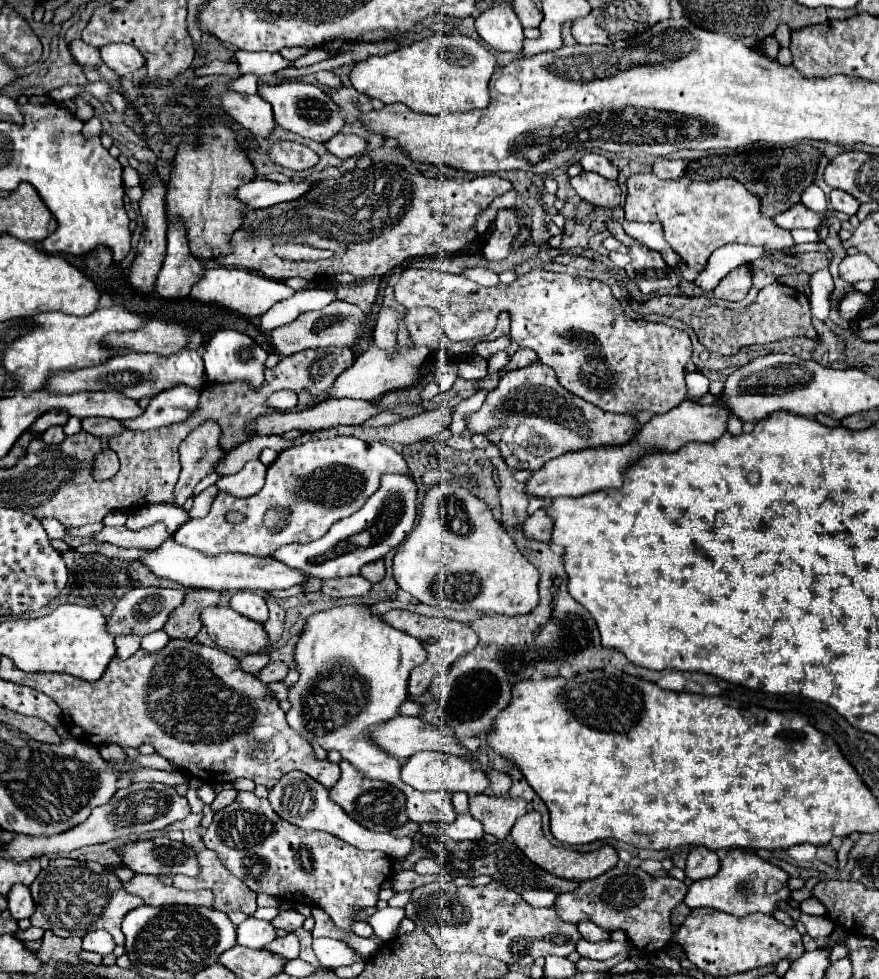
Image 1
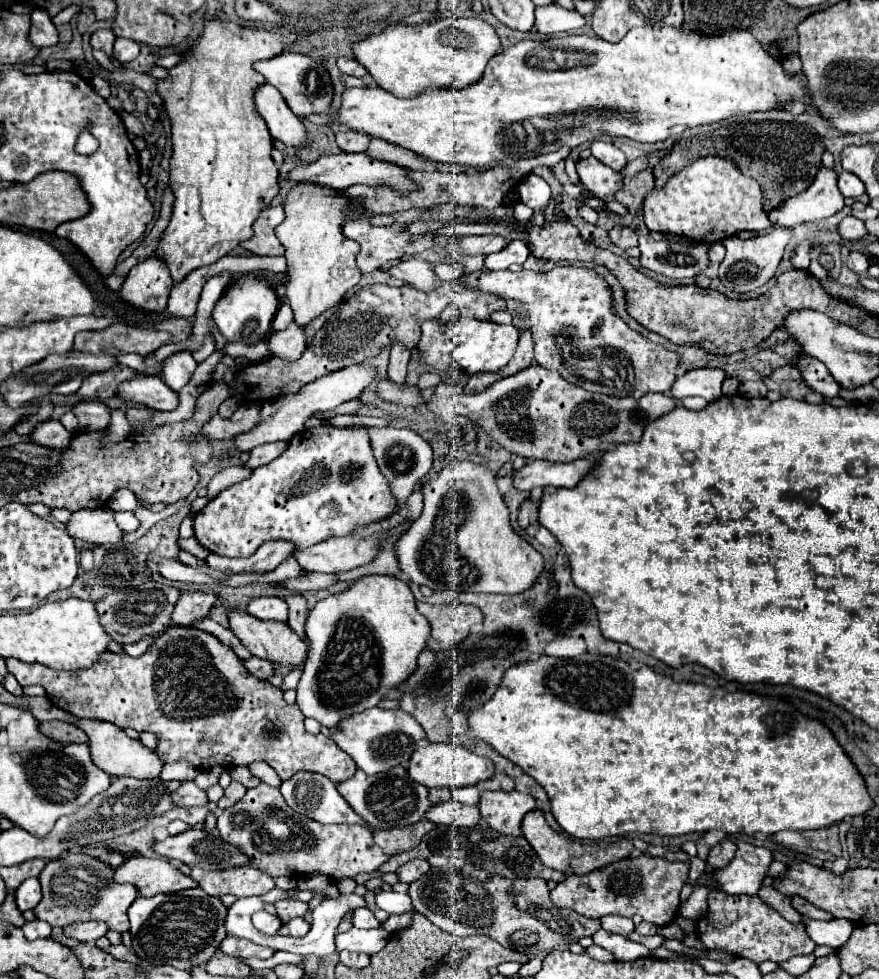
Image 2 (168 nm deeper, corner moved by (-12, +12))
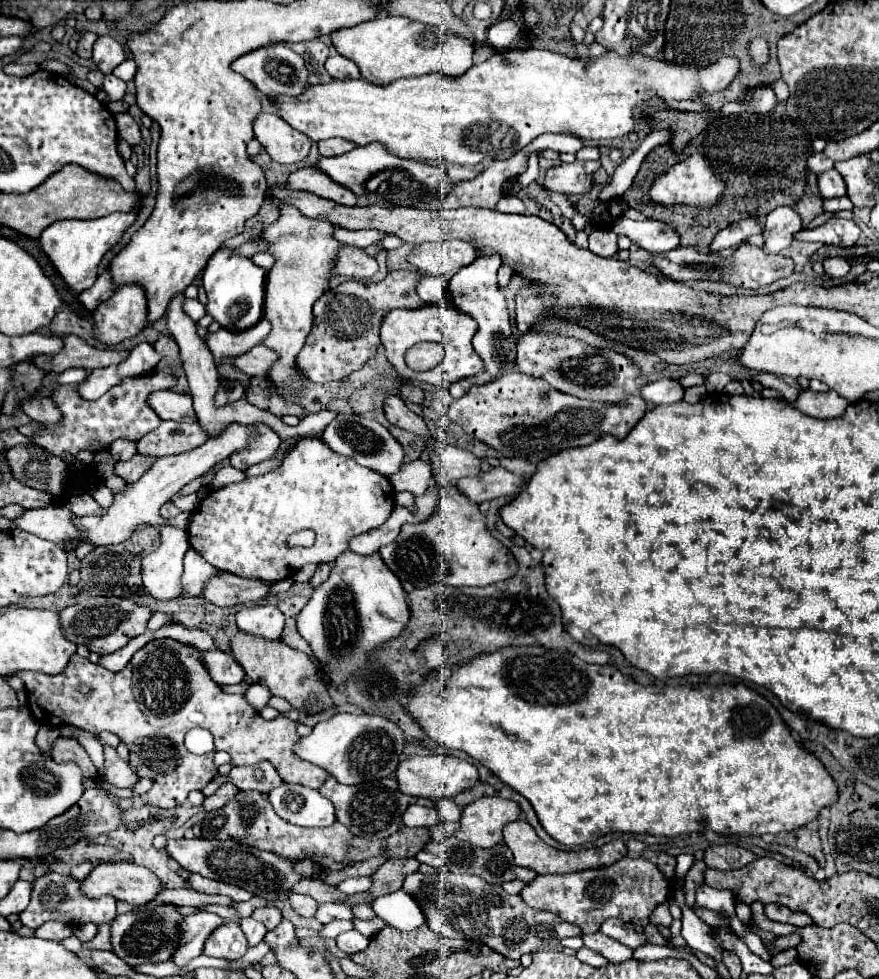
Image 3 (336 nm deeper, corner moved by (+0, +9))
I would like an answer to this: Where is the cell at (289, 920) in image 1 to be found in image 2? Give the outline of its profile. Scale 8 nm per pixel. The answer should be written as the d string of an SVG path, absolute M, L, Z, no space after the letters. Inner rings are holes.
M296 899L276 901L274 907L276 907L276 915L280 917L282 923L286 923L286 921L290 921L294 917L302 917L308 911L308 903L302 903L302 901L296 901Z

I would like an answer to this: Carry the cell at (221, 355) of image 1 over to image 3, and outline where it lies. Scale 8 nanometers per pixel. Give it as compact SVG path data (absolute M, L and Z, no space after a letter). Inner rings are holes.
M220 248L206 264L202 276L202 284L208 296L208 316L212 316L214 322L230 332L242 332L258 324L264 312L264 274L266 270L254 266L250 258L242 258L230 248Z

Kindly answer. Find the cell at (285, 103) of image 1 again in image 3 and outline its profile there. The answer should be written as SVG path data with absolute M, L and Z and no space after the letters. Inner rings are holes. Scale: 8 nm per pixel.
M286 44L278 46L264 46L262 50L254 50L250 54L244 54L242 58L234 60L232 68L248 78L264 96L268 98L278 98L278 96L292 96L296 98L302 94L310 84L308 84L308 68L304 64L304 58L298 56L294 50L290 50Z

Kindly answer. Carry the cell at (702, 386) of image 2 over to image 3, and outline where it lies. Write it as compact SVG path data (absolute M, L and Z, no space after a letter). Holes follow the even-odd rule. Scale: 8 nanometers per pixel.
M660 378L642 388L642 398L650 406L674 404L674 402L680 402L682 396L684 396L684 386L676 378Z

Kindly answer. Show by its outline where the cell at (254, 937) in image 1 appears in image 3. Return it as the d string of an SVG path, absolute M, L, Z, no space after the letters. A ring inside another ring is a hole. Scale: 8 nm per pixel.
M242 918L240 920L240 926L242 926L242 930L244 930L250 946L256 946L258 942L262 942L264 936L266 936L266 932L268 932L266 926L262 922L254 920L254 918Z

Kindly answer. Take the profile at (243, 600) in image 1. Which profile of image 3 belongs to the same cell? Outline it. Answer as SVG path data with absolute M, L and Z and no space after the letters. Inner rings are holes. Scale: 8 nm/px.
M242 606L236 614L236 624L240 630L264 636L280 638L284 628L284 614L276 606Z

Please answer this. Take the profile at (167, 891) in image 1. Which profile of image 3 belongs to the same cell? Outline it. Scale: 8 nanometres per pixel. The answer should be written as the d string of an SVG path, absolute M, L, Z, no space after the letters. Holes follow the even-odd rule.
M102 862L82 880L82 892L88 898L110 894L136 908L152 902L162 886L164 884L152 870L134 862Z

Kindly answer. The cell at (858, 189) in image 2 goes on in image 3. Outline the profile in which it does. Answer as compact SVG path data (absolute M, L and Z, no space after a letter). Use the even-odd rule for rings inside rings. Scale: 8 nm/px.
M828 170L826 174L818 176L818 186L820 186L820 192L824 198L846 196L846 184L836 170Z

